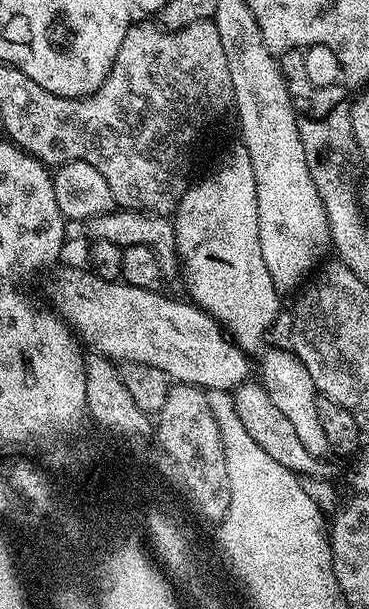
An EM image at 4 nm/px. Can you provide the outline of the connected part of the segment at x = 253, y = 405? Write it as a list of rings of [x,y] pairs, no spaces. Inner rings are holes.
[[[254,380],[245,381],[233,393],[233,404],[235,412],[242,419],[246,432],[254,438],[254,442],[266,451],[266,454],[273,458],[274,462],[279,462],[286,466],[295,474],[308,475],[324,481],[337,481],[340,474],[339,468],[331,460],[324,461],[321,457],[314,456],[306,450],[306,446],[299,441],[299,435],[295,427],[288,421],[286,414],[278,409],[270,394],[261,383],[254,383]]]

